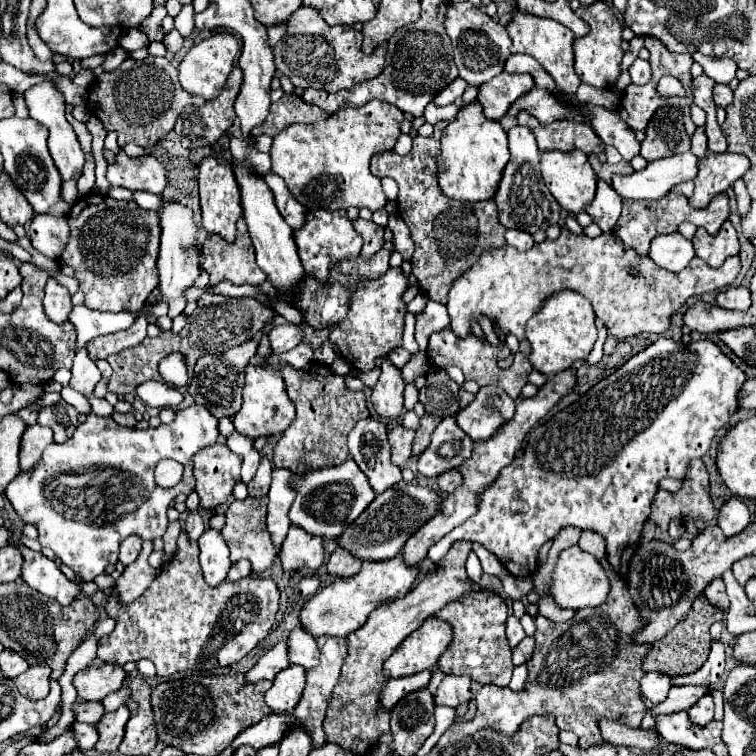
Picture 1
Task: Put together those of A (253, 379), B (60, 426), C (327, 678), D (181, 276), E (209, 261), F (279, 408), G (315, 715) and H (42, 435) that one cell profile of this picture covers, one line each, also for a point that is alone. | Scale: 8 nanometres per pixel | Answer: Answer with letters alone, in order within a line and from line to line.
A F
B
C G
D
E
H

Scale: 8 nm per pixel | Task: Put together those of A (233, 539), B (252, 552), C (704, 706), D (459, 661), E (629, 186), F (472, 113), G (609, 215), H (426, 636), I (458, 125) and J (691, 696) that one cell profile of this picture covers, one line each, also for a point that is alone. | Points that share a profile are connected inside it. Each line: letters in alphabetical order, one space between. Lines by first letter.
A B
C
D
E
F I
G
H
J

